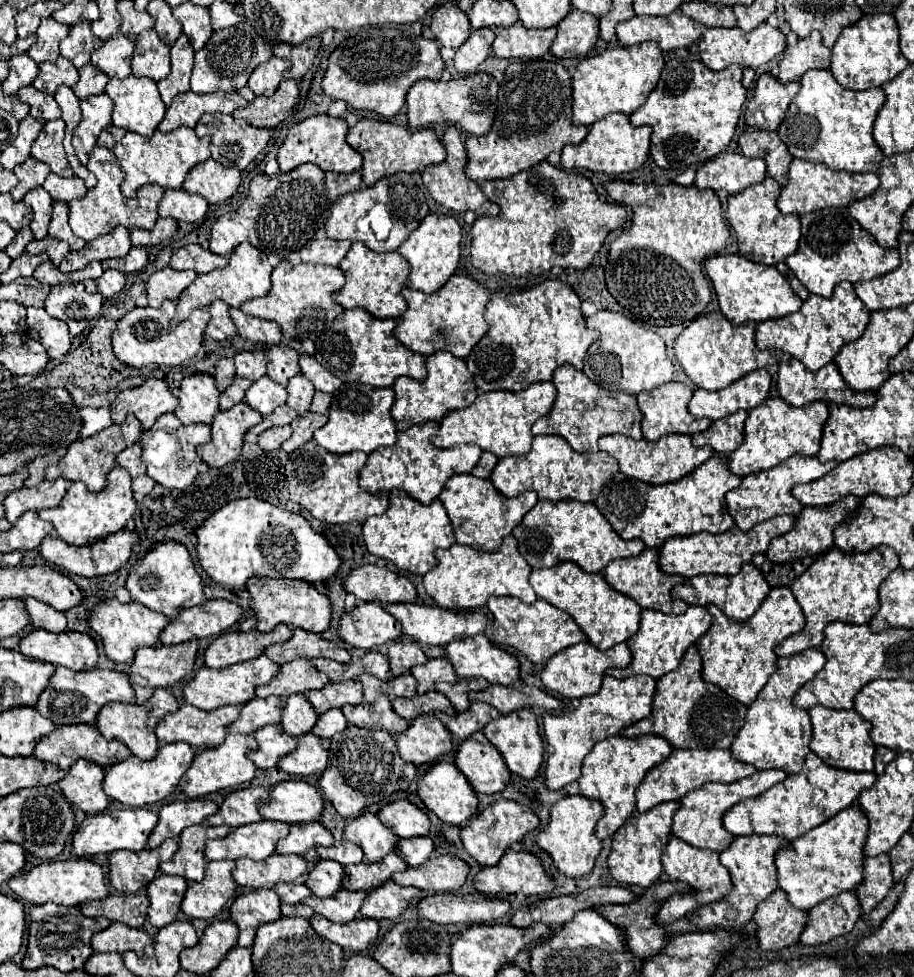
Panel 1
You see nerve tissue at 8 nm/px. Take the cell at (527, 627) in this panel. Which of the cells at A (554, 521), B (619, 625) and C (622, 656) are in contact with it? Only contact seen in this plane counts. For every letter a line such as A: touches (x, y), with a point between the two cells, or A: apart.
A: apart
B: touches (568, 614)
C: touches (564, 649)

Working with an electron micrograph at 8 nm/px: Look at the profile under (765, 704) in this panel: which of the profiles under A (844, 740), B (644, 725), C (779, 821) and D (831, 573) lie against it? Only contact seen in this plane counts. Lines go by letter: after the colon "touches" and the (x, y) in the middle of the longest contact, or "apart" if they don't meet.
A: touches (812, 730)
B: touches (740, 727)
C: touches (800, 767)
D: touches (798, 653)

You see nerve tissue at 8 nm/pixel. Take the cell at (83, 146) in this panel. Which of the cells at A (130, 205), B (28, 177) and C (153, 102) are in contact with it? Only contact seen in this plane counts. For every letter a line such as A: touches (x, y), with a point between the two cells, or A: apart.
A: touches (89, 155)
B: apart
C: touches (112, 105)

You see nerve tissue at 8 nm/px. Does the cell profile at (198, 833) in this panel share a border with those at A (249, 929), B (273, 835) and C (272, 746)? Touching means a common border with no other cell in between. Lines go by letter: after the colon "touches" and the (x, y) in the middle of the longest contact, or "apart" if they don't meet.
A: apart
B: touches (204, 853)
C: apart

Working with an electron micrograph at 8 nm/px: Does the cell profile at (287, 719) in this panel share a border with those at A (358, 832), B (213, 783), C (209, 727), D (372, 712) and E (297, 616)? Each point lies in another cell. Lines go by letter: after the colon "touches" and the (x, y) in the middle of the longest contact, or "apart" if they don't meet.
A: apart
B: apart
C: apart
D: apart
E: apart

